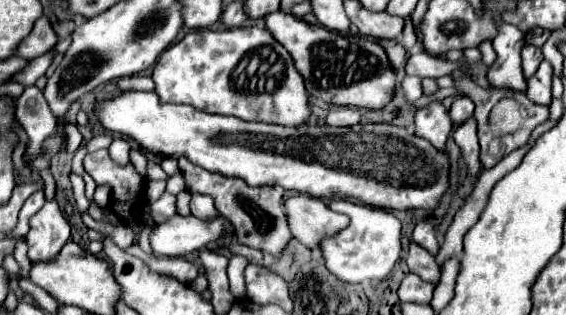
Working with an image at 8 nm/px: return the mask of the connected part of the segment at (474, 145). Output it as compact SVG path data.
M474 117L464 121L456 129L454 141L456 141L456 145L462 151L462 159L464 159L466 167L468 167L468 177L476 179L478 173L480 173L480 161L478 161L480 143L478 143L478 137L476 137L476 121L474 121Z

